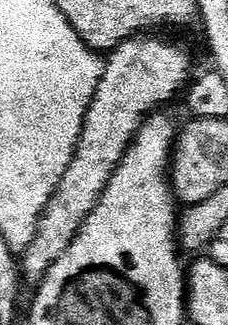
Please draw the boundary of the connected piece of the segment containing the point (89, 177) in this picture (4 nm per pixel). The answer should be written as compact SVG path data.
M155 36L131 38L110 51L73 160L47 205L33 244L22 251L21 273L28 283L41 283L69 244L73 244L87 217L99 207L112 172L121 164L123 153L131 147L143 123L153 112L166 107L163 105L170 98L179 93L180 97L192 81L190 56L163 38L151 37Z

